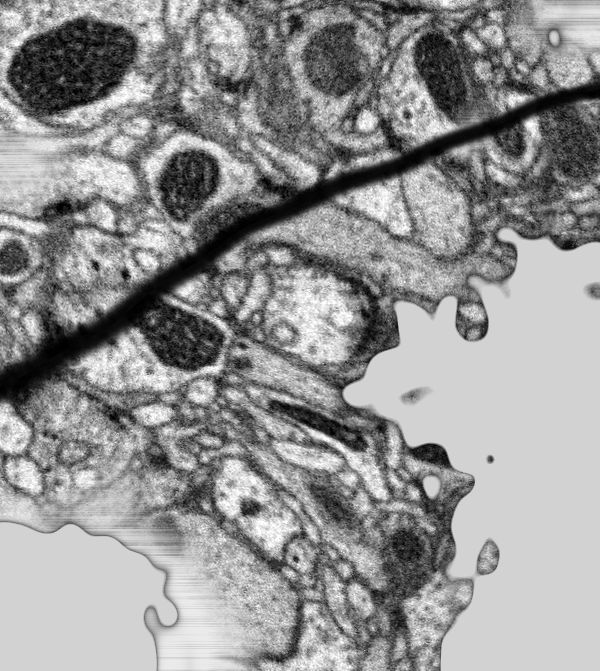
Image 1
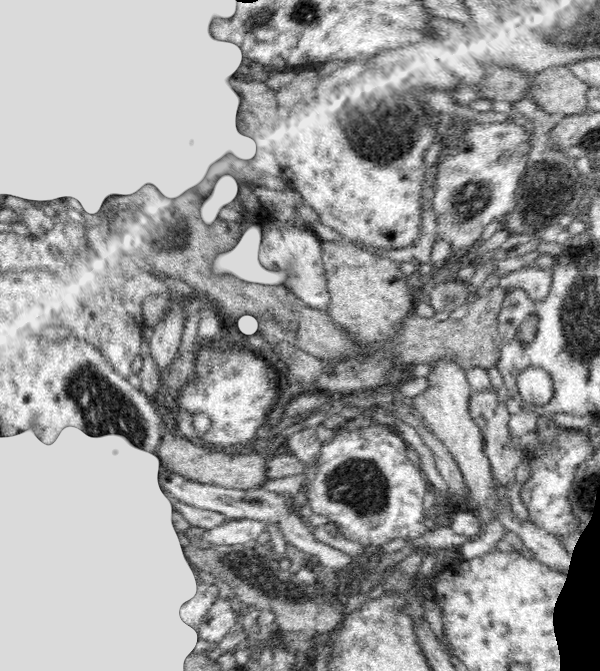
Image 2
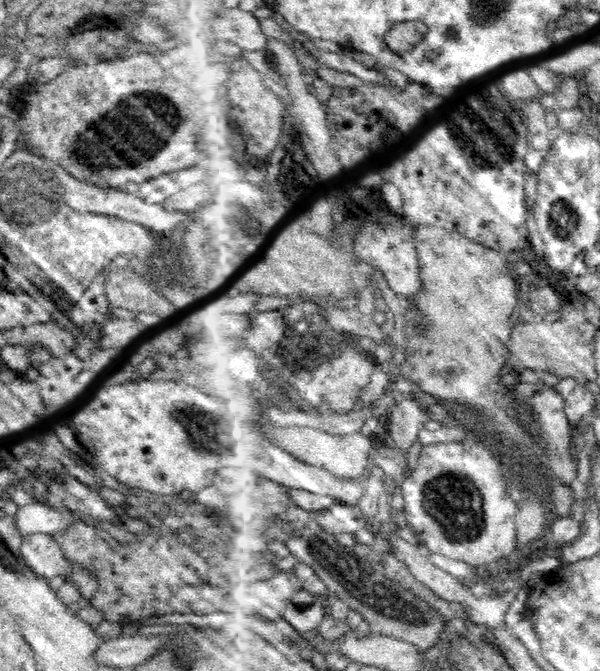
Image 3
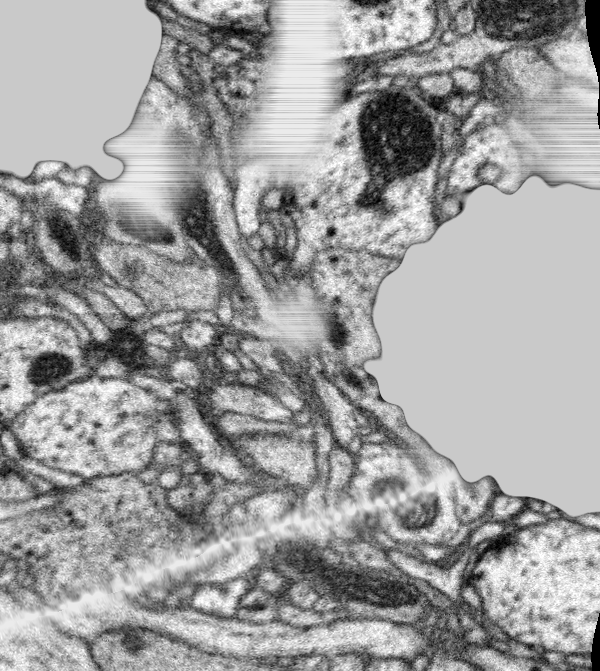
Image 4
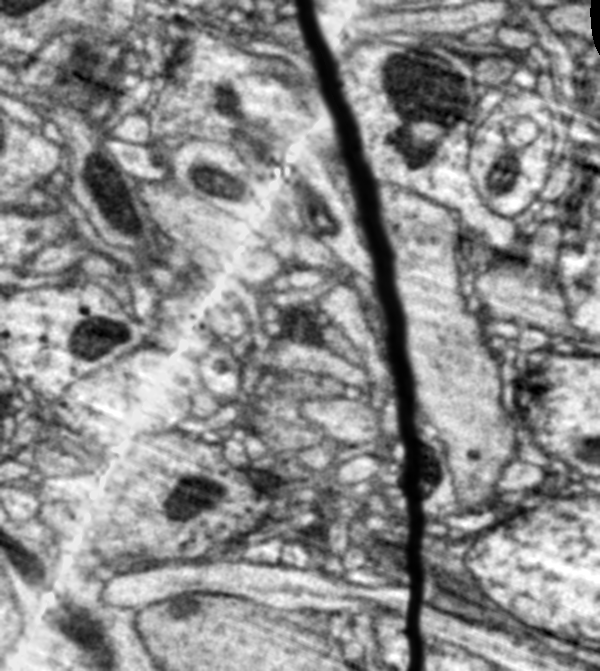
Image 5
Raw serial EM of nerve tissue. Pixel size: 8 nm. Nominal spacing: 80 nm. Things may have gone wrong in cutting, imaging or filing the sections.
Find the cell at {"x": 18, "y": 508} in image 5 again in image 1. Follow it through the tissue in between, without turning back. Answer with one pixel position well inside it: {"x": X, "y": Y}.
{"x": 22, "y": 472}

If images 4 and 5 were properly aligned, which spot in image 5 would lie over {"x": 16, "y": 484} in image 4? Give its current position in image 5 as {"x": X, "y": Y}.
{"x": 65, "y": 462}

